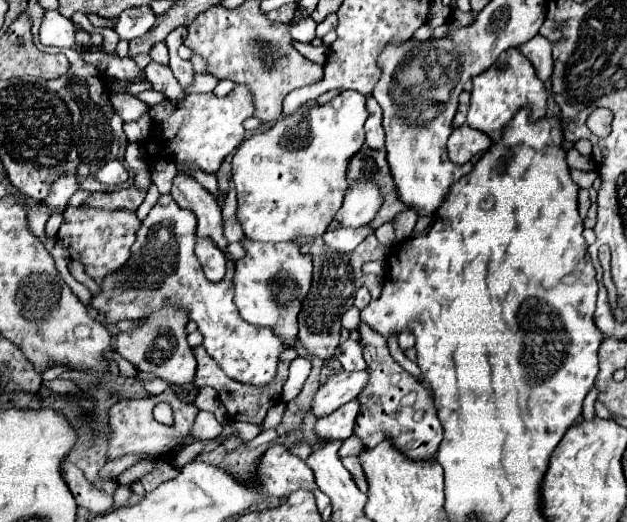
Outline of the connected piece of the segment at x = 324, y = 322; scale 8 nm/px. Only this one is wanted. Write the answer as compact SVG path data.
M371 233L359 247L355 247L349 253L333 251L329 249L321 237L313 241L309 247L309 253L313 257L313 281L307 297L303 299L303 307L299 311L299 341L301 347L309 355L317 355L321 359L333 357L337 345L339 345L339 331L341 331L341 317L347 309L353 307L353 297L359 287L367 287L375 299L379 299L383 289L383 279L377 275L365 275L361 271L361 265L367 261L381 261L387 257L387 247L377 243L375 235Z

